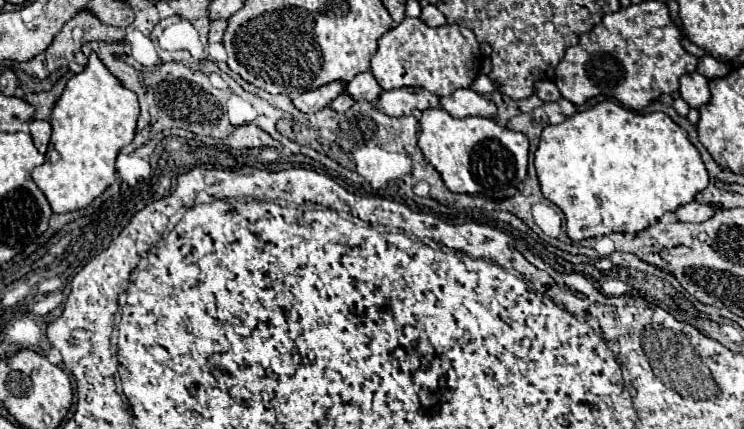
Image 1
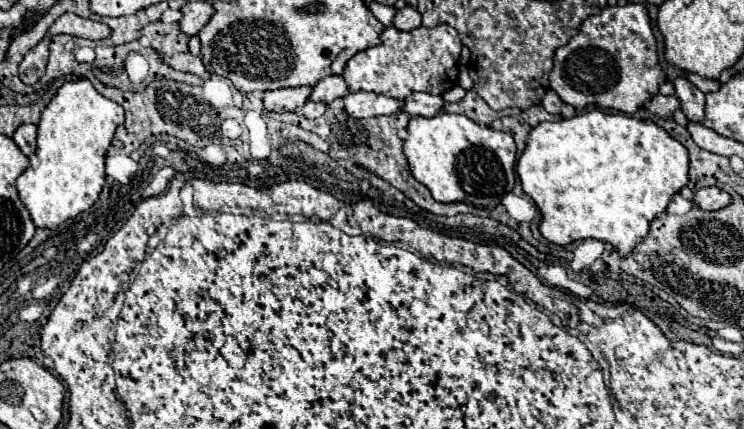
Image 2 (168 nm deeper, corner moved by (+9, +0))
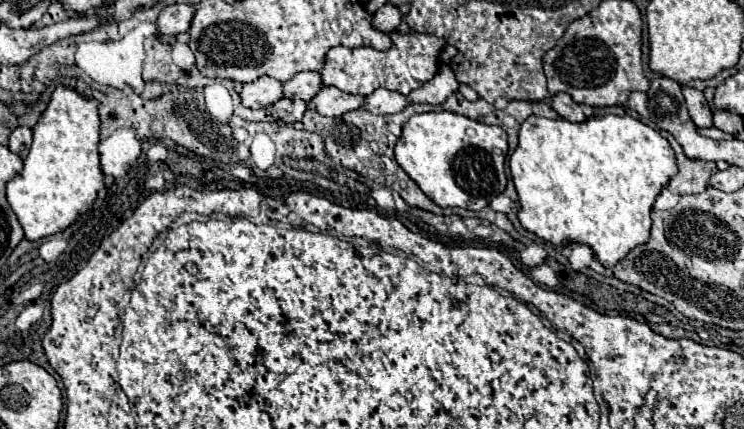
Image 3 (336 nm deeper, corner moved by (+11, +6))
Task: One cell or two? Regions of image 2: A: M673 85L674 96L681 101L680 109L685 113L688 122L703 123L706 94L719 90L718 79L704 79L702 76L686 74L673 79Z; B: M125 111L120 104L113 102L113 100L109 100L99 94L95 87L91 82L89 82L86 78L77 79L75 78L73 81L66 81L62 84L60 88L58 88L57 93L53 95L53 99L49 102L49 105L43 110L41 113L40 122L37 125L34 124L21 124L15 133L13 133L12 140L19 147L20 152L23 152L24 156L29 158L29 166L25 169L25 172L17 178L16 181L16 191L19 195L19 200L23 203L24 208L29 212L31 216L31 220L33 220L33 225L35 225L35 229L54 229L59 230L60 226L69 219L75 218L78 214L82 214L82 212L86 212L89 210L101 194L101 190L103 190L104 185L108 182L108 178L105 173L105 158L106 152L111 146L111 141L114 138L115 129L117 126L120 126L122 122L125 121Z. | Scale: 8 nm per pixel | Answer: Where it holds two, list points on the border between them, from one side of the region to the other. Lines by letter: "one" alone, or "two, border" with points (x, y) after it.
A: two, border (684, 76), (695, 85), (705, 95)
B: two, border (36, 125), (35, 146), (33, 151), (27, 156)

